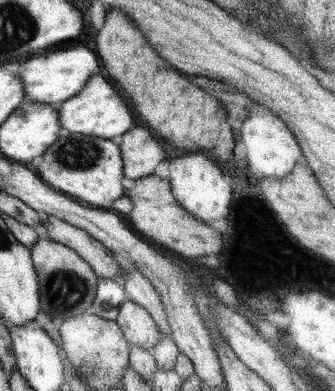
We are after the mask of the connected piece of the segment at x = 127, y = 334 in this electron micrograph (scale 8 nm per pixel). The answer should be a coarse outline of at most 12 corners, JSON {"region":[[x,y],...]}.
{"region":[[129,299],[115,320],[132,346],[151,350],[162,338],[148,310]]}

